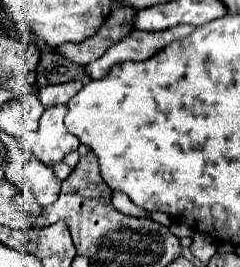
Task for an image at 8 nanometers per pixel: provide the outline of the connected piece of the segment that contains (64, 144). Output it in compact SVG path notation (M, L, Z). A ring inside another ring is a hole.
M66 105L46 109L40 119L38 131L20 139L18 141L20 147L32 151L34 157L46 165L62 161L66 153L76 151L80 141L74 135L70 135L68 129L64 127L64 115L66 115Z

